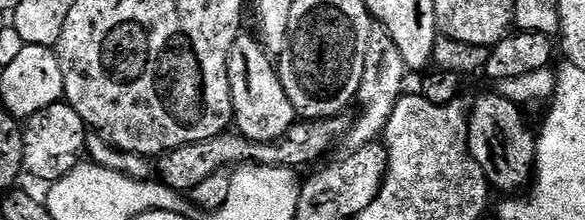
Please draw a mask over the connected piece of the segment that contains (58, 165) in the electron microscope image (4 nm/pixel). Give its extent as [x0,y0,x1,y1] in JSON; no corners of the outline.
[23,101,87,185]

